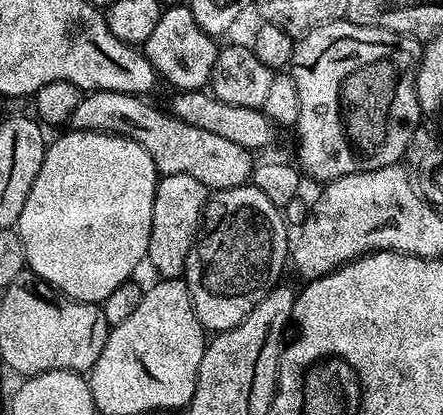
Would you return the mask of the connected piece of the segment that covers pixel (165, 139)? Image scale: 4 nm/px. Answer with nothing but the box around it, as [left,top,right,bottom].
[68,89,252,191]

